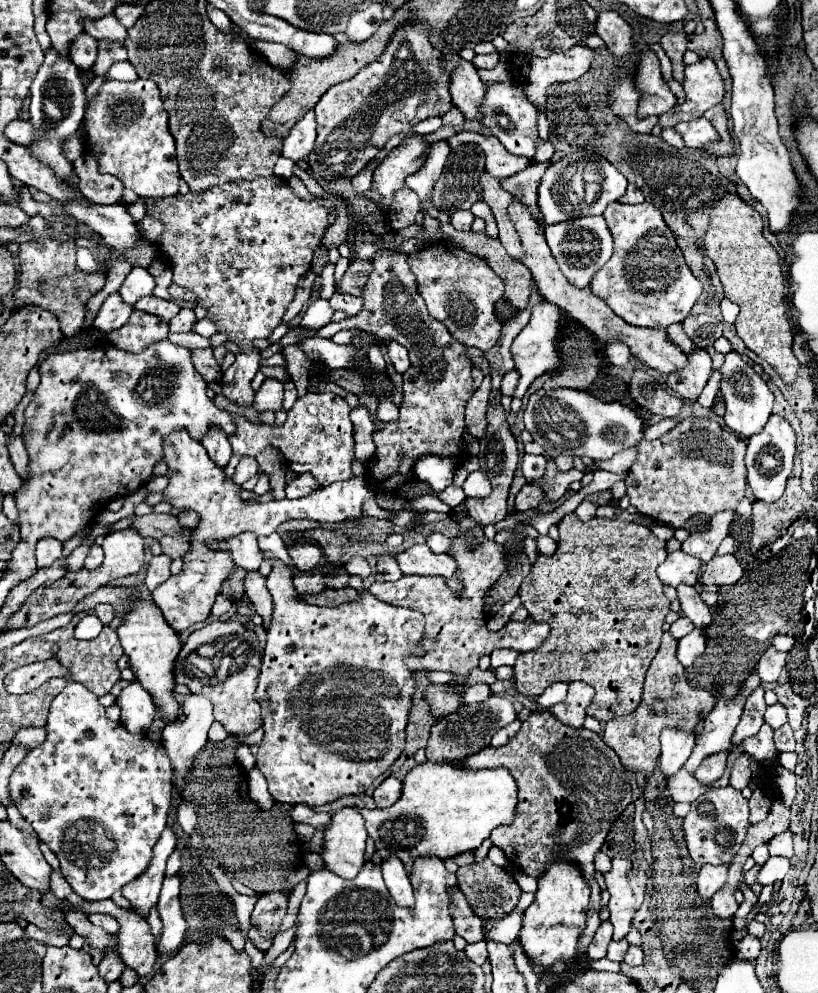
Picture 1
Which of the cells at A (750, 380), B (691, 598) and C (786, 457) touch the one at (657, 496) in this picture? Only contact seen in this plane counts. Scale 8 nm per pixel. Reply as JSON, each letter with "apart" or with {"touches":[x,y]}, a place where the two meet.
{"A":{"touches":[736,433]},"B":"apart","C":{"touches":[745,466]}}

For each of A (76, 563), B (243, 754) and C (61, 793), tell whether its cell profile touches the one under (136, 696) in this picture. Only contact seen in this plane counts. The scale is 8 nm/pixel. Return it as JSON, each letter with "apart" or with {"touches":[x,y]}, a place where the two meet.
{"A":"apart","B":"apart","C":{"touches":[130,731]}}

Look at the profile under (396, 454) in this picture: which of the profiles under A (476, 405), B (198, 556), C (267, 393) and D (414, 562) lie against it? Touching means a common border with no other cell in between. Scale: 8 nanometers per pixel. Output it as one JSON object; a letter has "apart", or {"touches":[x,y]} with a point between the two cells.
{"A":{"touches":[464,409]},"B":{"touches":[370,484]},"C":"apart","D":"apart"}

